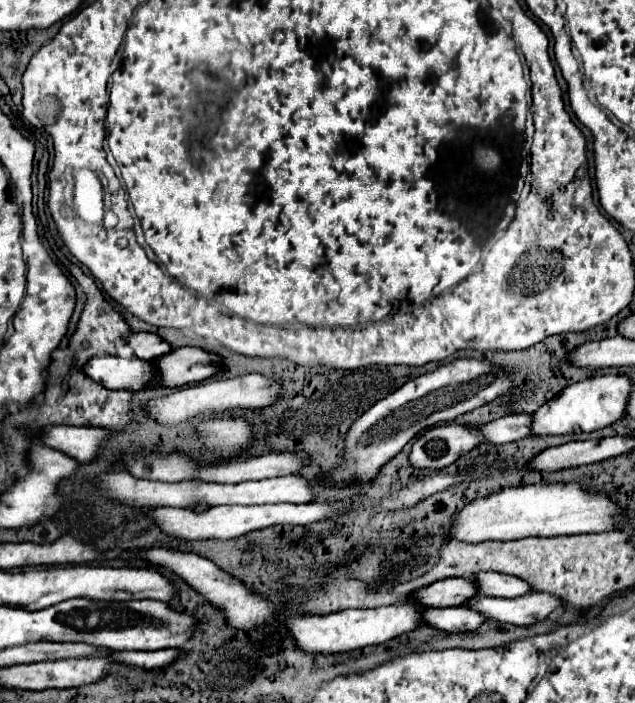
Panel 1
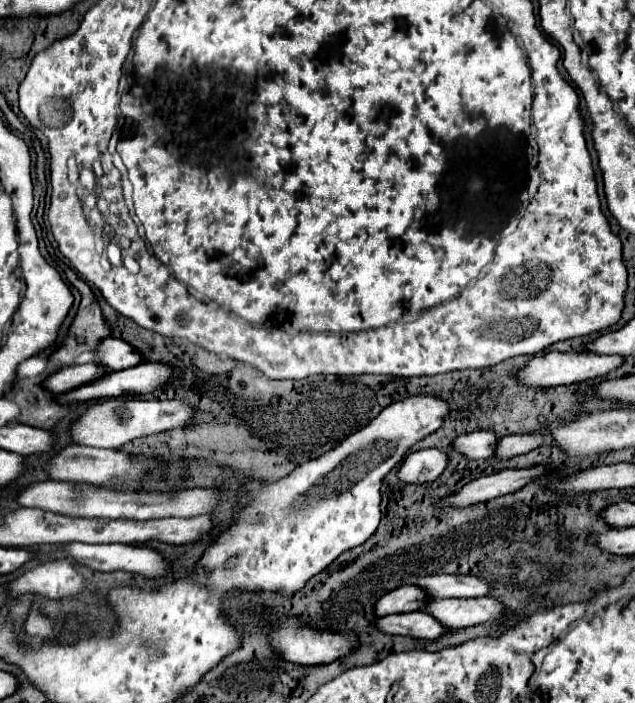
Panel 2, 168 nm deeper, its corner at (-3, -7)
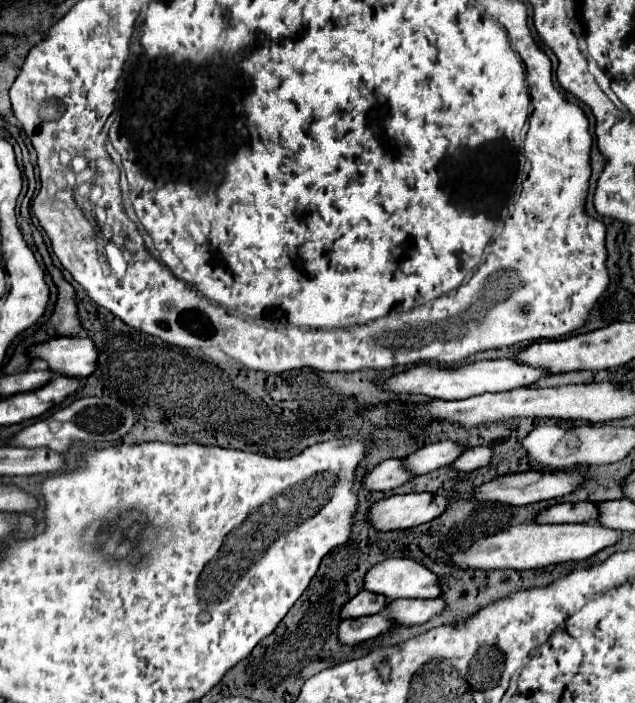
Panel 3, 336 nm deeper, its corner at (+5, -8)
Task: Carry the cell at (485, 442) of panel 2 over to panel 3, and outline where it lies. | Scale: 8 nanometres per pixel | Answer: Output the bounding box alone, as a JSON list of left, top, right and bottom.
[405,440,465,476]

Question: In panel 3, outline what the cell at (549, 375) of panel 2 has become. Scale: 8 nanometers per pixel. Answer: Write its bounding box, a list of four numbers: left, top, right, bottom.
[385,360,551,400]

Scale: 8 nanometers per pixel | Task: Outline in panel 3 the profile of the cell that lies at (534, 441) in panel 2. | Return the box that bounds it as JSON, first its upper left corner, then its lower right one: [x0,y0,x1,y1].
[453,448,493,472]

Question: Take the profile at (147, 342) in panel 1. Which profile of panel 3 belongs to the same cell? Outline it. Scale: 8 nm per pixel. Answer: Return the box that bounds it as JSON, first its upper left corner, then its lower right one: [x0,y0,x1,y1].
[29,336,97,378]

